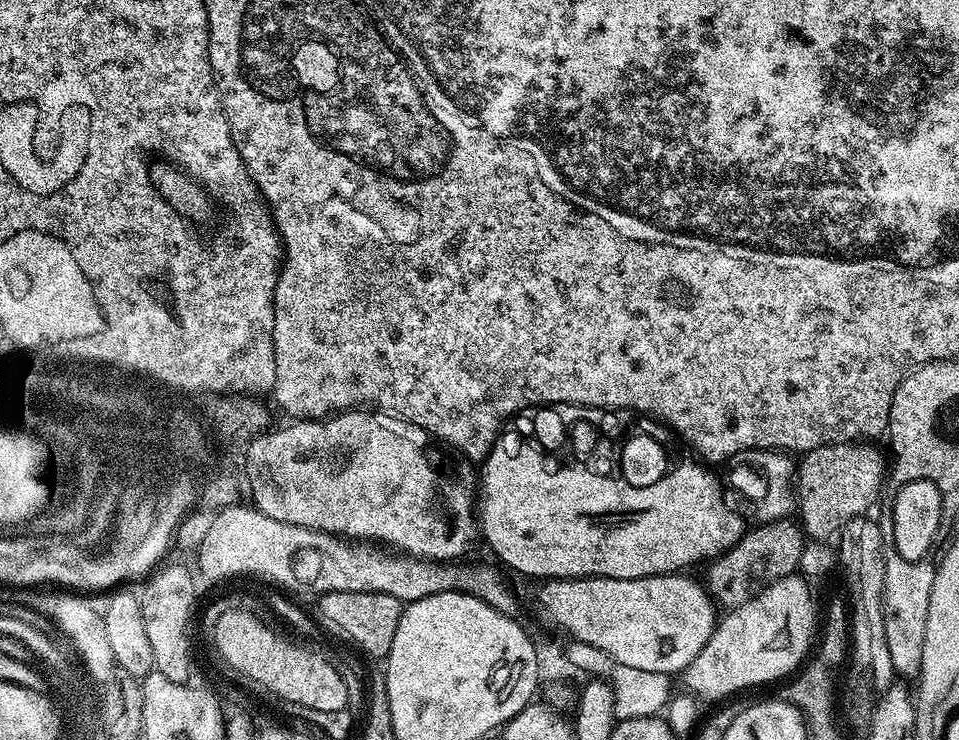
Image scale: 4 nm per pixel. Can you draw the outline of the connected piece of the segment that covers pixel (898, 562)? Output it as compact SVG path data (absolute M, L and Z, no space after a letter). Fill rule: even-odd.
M891 539L882 542L882 558L885 559L884 584L882 589L882 609L885 624L886 645L890 650L895 675L900 678L916 678L922 666L922 642L926 638L926 614L930 606L930 590L936 582L936 564L923 558L918 561L907 561L902 558L898 550L893 547Z

